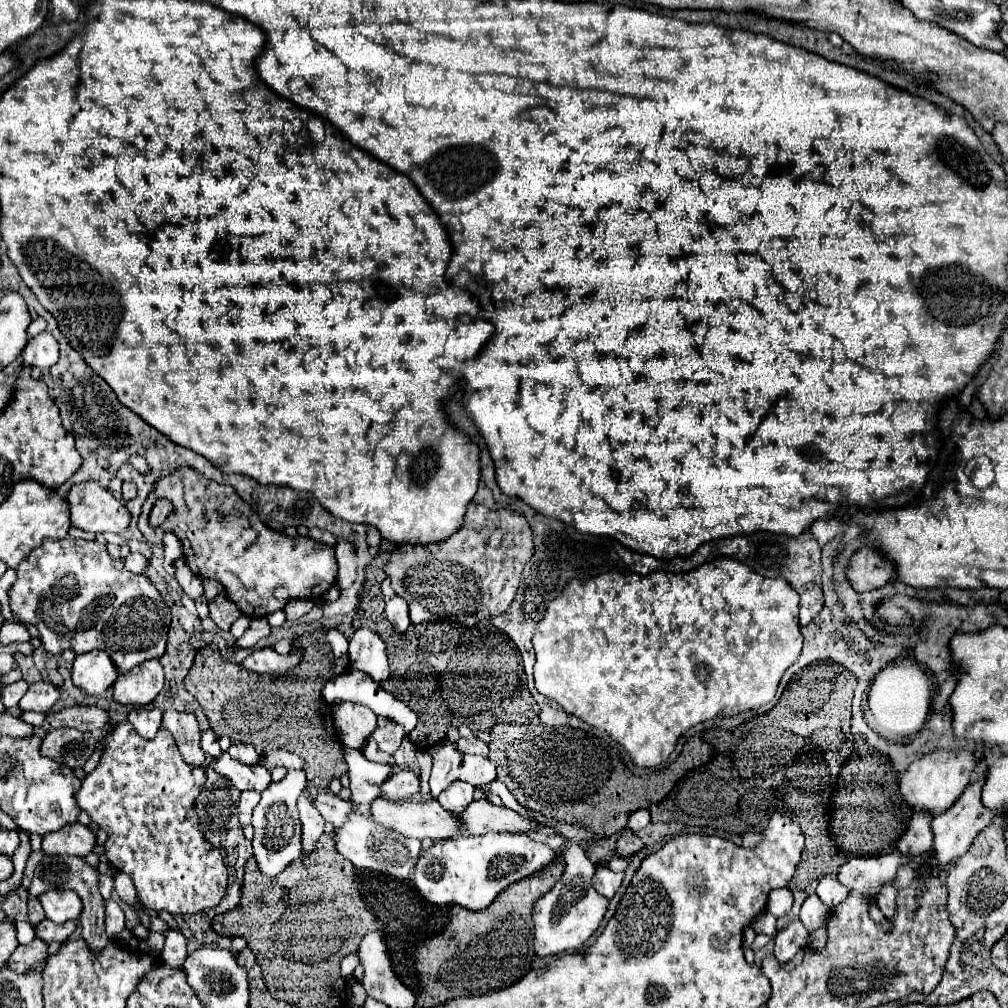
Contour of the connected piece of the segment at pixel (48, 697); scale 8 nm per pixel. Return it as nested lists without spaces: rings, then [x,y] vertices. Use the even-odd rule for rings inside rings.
[[[36,682],[28,688],[24,698],[20,700],[20,708],[34,712],[48,712],[58,698],[60,698],[60,690],[54,684]]]

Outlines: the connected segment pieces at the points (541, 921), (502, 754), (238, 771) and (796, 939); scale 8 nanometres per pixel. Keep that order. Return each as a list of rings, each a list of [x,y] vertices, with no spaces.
[[[568,842],[568,848],[560,854],[566,862],[566,870],[558,884],[552,888],[552,892],[544,894],[540,900],[536,900],[532,918],[534,918],[534,950],[536,956],[556,956],[566,950],[580,948],[600,926],[606,910],[608,910],[608,898],[600,896],[592,886],[592,876],[596,872],[596,866],[588,860],[584,850],[576,842]]]
[[[578,720],[578,728],[572,732],[570,728],[536,728],[536,724],[496,724],[490,734],[490,760],[496,764],[498,778],[510,788],[514,798],[548,818],[566,824],[586,824],[594,836],[592,844],[618,834],[632,810],[662,802],[688,770],[710,762],[716,754],[712,744],[700,736],[692,736],[678,760],[668,768],[636,776],[624,768],[618,744],[606,732],[582,720]]]
[[[224,752],[220,758],[216,758],[212,764],[210,764],[216,772],[224,774],[226,778],[230,778],[230,782],[240,790],[254,790],[254,792],[264,792],[268,788],[268,784],[272,782],[270,780],[270,772],[256,764],[256,766],[248,766],[248,764],[240,764],[240,762],[234,762],[230,758],[228,752]]]
[[[790,920],[790,924],[784,930],[778,930],[778,934],[774,936],[776,946],[774,946],[774,954],[778,958],[778,962],[788,962],[794,958],[794,954],[808,944],[808,936],[810,932],[804,928],[804,924],[800,920]]]

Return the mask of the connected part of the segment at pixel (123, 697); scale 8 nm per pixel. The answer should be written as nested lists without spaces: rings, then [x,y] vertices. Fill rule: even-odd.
[[[146,660],[140,666],[132,668],[128,672],[128,676],[126,676],[126,672],[118,676],[118,680],[114,684],[114,702],[126,704],[126,706],[130,706],[130,704],[132,706],[148,706],[160,694],[162,686],[164,686],[164,670],[162,670],[162,664],[158,660]]]

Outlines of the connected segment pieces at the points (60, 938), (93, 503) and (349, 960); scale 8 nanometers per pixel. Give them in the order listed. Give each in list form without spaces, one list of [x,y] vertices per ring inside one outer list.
[[[44,918],[38,926],[36,926],[36,936],[40,940],[44,940],[46,944],[50,942],[66,942],[66,938],[70,938],[70,934],[76,930],[76,922],[64,922],[64,924],[54,924],[52,920]]]
[[[98,482],[76,484],[70,494],[72,526],[86,532],[120,534],[130,526],[130,510]]]
[[[356,952],[348,954],[348,956],[342,960],[342,966],[340,966],[340,970],[342,970],[342,976],[344,976],[346,980],[350,980],[350,978],[352,978],[352,972],[354,972],[354,968],[356,968],[358,964],[360,964],[360,962],[358,962],[358,956],[356,956]]]

